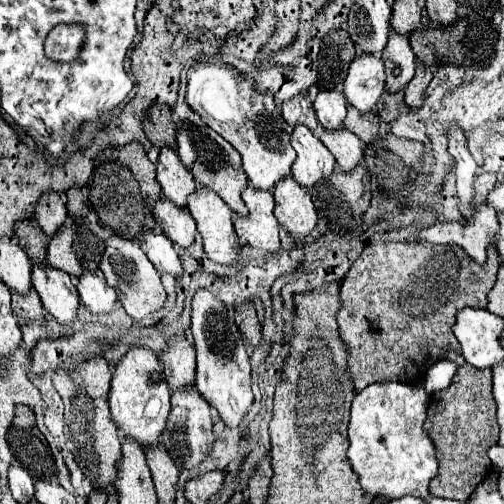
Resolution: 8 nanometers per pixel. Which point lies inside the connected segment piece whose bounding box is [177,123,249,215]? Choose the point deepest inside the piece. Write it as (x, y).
(215, 164)

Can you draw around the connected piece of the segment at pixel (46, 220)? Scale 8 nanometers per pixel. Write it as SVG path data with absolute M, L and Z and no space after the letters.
M45 193L41 201L37 203L33 217L47 237L57 235L57 231L61 229L61 225L67 219L67 207L65 207L63 197L57 193Z

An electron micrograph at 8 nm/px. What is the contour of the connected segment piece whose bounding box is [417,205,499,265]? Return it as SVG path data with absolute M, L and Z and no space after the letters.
M487 205L473 215L471 223L441 223L429 229L421 229L417 237L433 245L457 245L473 261L483 265L487 261L487 249L495 245L499 223L497 213Z

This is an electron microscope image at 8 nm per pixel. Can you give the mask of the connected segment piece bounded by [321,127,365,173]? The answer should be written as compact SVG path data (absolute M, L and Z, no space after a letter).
M345 127L337 129L337 133L325 133L323 131L321 141L333 153L337 165L345 173L353 171L363 161L363 157L365 157L365 153L363 153L363 141L357 139L353 133L347 133Z

